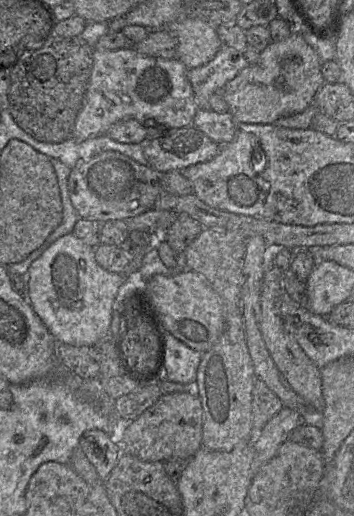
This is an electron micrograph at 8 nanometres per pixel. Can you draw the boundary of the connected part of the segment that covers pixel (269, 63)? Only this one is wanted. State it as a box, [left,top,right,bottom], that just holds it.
[219,33,324,124]

